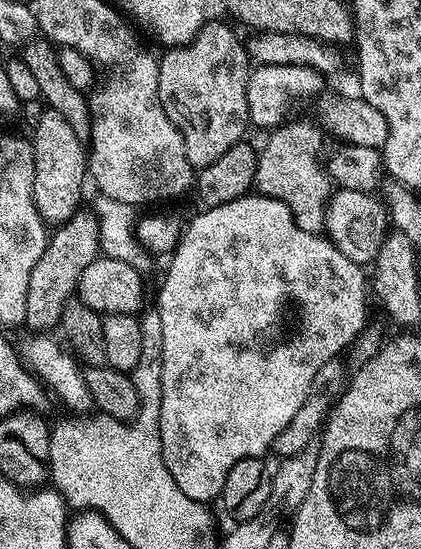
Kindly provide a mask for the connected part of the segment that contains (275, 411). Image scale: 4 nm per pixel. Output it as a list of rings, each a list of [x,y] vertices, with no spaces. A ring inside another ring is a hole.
[[[245,195],[230,203],[214,205],[203,210],[192,222],[183,228],[179,243],[174,252],[167,258],[168,270],[164,273],[164,282],[160,285],[160,298],[156,301],[155,316],[162,323],[162,403],[160,404],[160,446],[162,459],[166,463],[166,471],[174,475],[174,483],[178,483],[178,491],[182,495],[190,495],[190,499],[212,503],[219,498],[222,487],[226,483],[226,475],[234,463],[247,457],[265,456],[271,450],[274,439],[294,415],[298,415],[298,407],[312,392],[312,380],[326,367],[326,363],[337,360],[340,352],[347,350],[352,342],[364,332],[368,317],[368,293],[364,290],[366,273],[361,266],[346,259],[342,251],[332,246],[327,236],[310,231],[302,231],[290,215],[290,207],[286,203],[278,203],[278,199],[270,199],[259,195]]]

